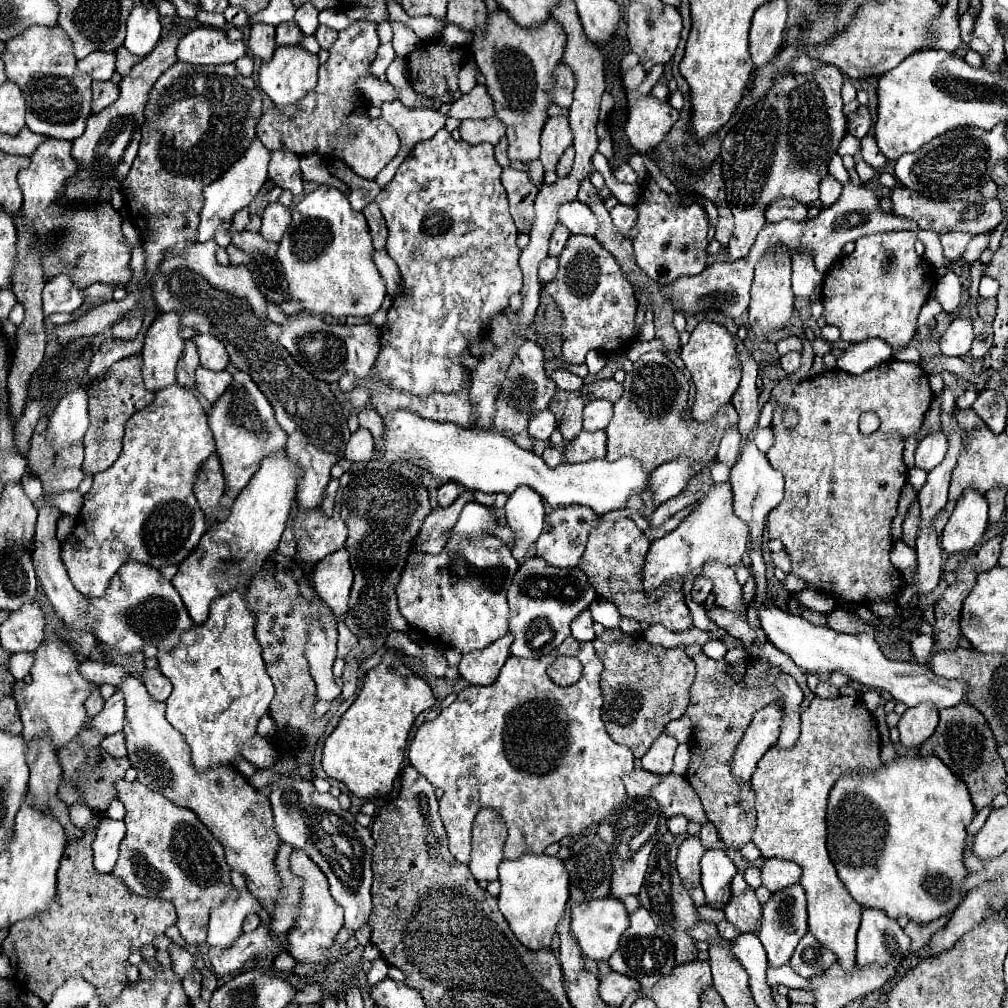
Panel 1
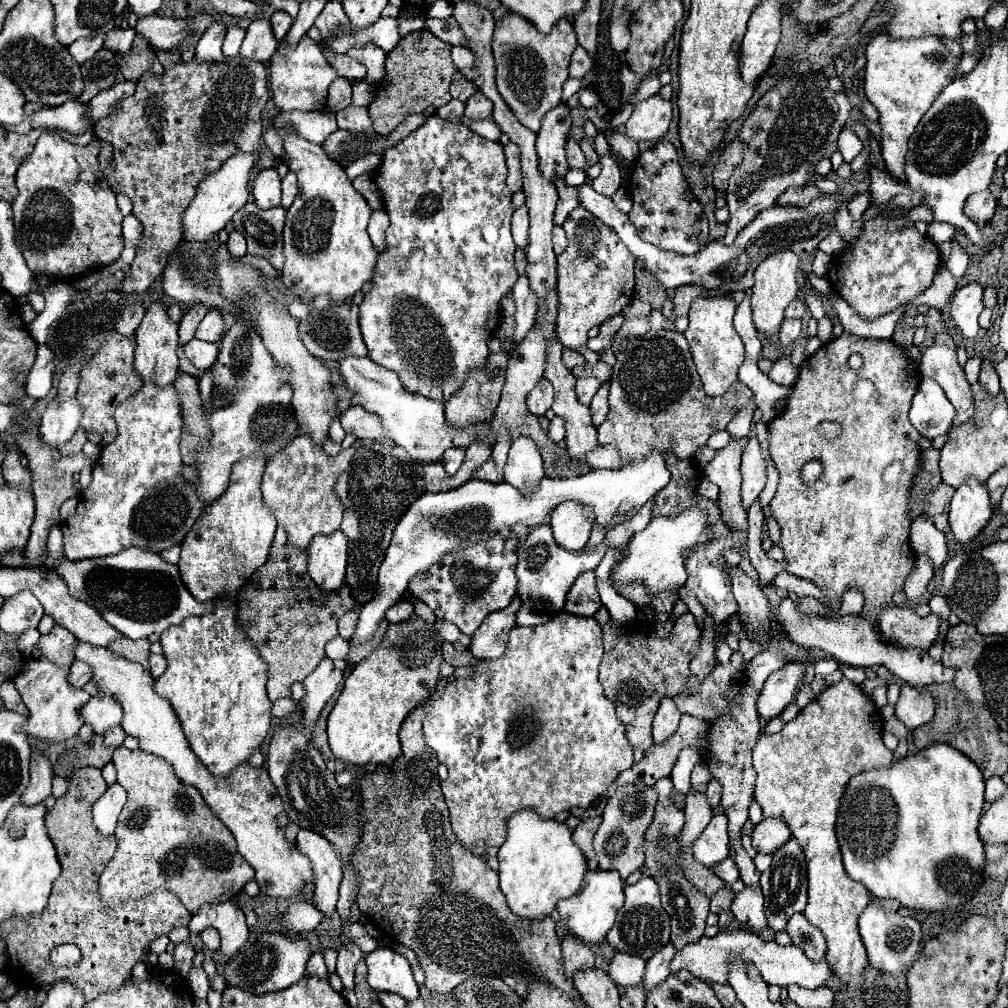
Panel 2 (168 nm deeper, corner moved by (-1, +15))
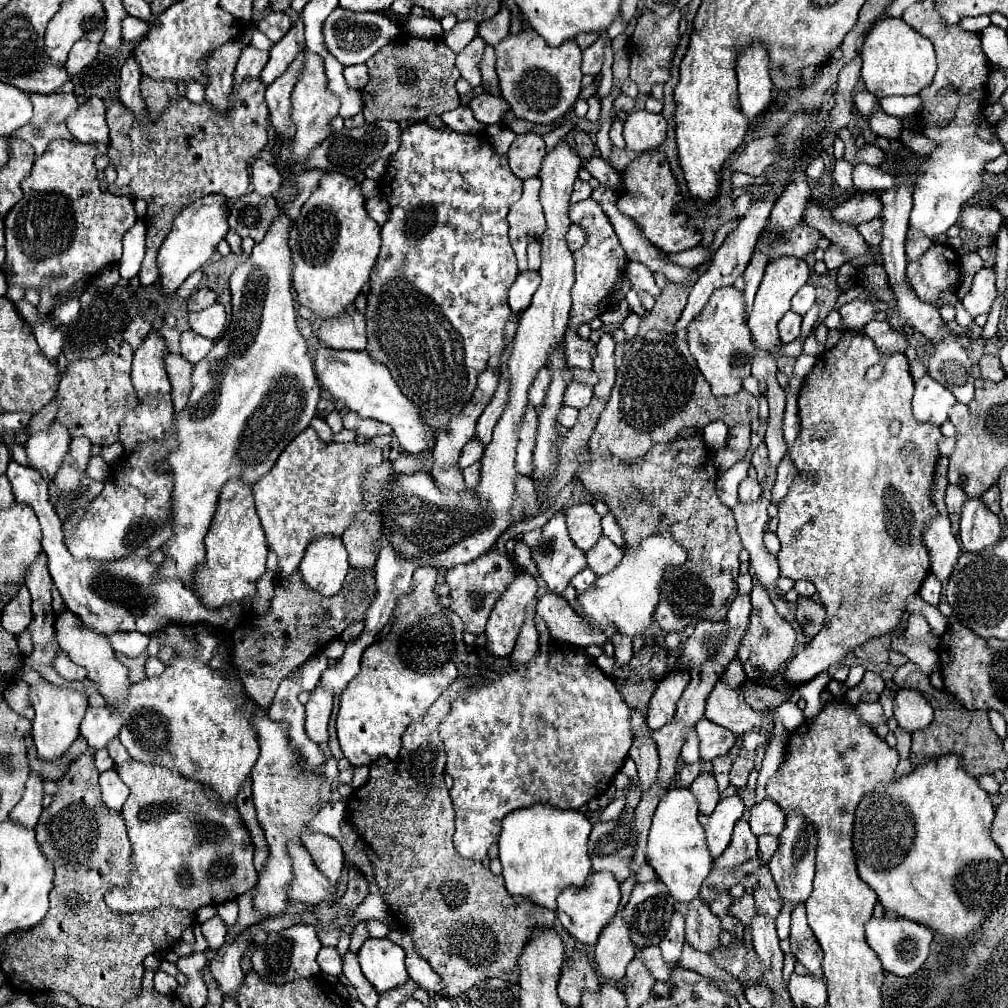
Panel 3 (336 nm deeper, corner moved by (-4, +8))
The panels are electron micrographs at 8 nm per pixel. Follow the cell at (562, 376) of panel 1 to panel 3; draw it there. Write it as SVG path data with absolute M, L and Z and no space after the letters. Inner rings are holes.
M571 323L567 325L565 343L567 343L567 365L591 369L593 357L595 357L595 343L589 339L581 339L577 331L571 327Z

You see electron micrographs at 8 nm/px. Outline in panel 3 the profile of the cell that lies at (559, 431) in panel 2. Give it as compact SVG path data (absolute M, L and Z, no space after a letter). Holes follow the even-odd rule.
M563 407L557 421L559 421L563 427L571 429L571 427L575 425L575 421L577 421L577 409L573 409L573 407Z

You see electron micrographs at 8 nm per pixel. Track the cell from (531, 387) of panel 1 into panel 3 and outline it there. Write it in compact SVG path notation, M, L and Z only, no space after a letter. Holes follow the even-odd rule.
M525 271L517 273L513 285L507 291L509 305L513 313L521 313L527 309L527 303L531 303L531 295L535 293L535 287L539 287L539 273L537 271Z

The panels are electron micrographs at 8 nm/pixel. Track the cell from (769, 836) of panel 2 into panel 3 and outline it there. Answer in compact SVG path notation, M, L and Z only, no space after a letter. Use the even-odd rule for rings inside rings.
M765 797L761 803L755 803L751 807L749 825L755 835L771 833L777 837L785 827L785 813L781 811L781 807L777 803L773 803L769 797Z

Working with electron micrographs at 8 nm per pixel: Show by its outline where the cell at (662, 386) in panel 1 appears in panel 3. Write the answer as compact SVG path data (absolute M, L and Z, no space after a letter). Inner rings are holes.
M649 331L637 337L623 355L611 397L591 435L591 449L603 455L615 455L623 461L633 461L655 443L669 443L681 437L685 427L703 429L711 419L723 419L729 427L749 425L755 417L757 399L749 391L741 389L731 397L715 397L697 369L687 341L677 339L675 333Z

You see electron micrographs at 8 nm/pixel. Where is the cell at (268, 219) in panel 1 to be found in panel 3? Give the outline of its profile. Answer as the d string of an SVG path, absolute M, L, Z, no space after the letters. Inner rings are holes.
M257 157L251 165L251 183L259 195L273 195L281 187L281 173L275 165Z

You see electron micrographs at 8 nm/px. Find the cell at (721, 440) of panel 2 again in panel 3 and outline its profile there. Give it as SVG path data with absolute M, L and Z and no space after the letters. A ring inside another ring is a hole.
M721 419L707 423L707 427L703 427L705 445L711 447L711 449L725 447L727 445L727 431L729 431L729 427Z

